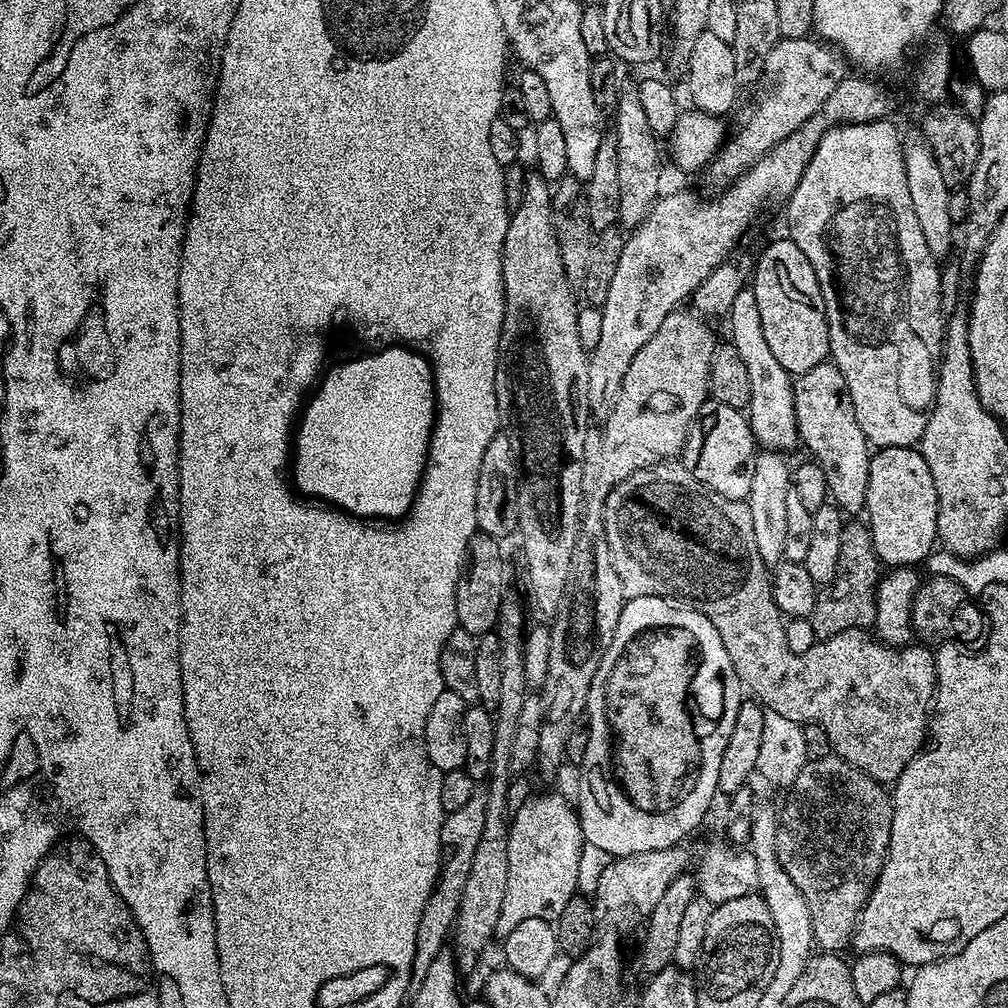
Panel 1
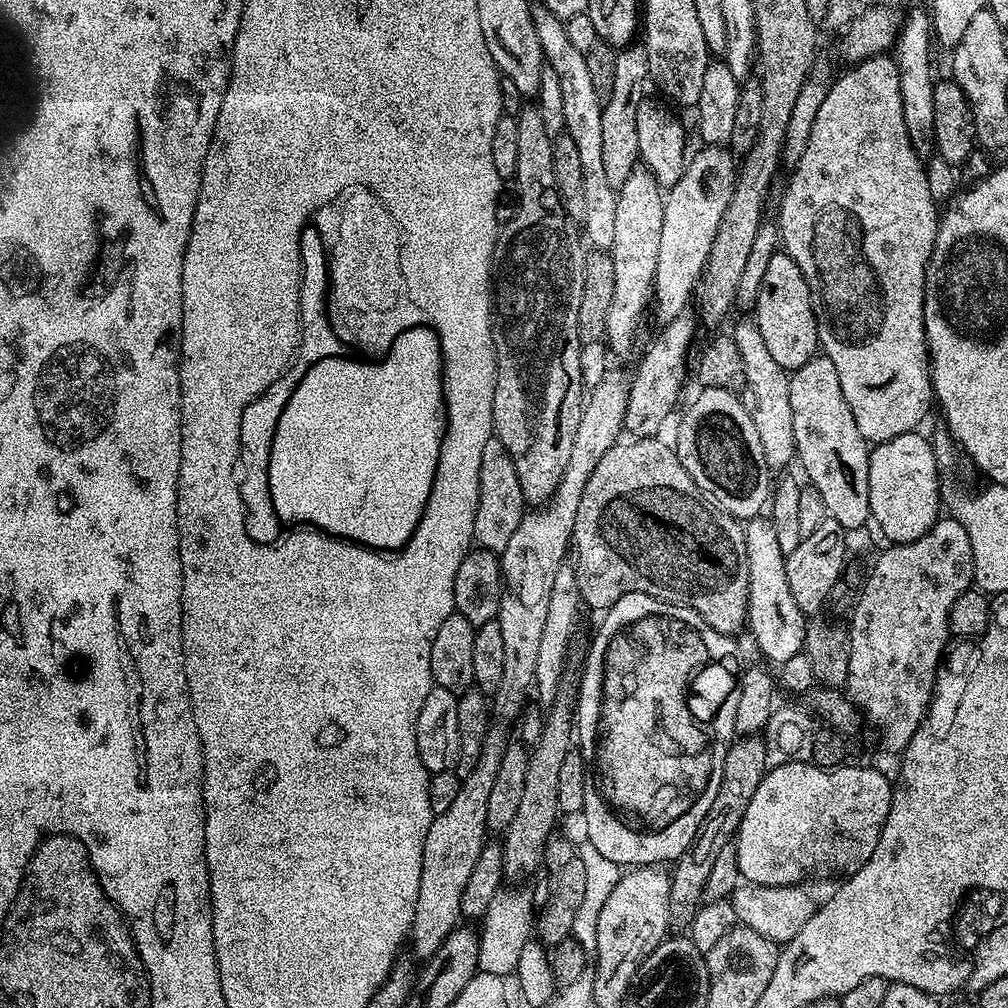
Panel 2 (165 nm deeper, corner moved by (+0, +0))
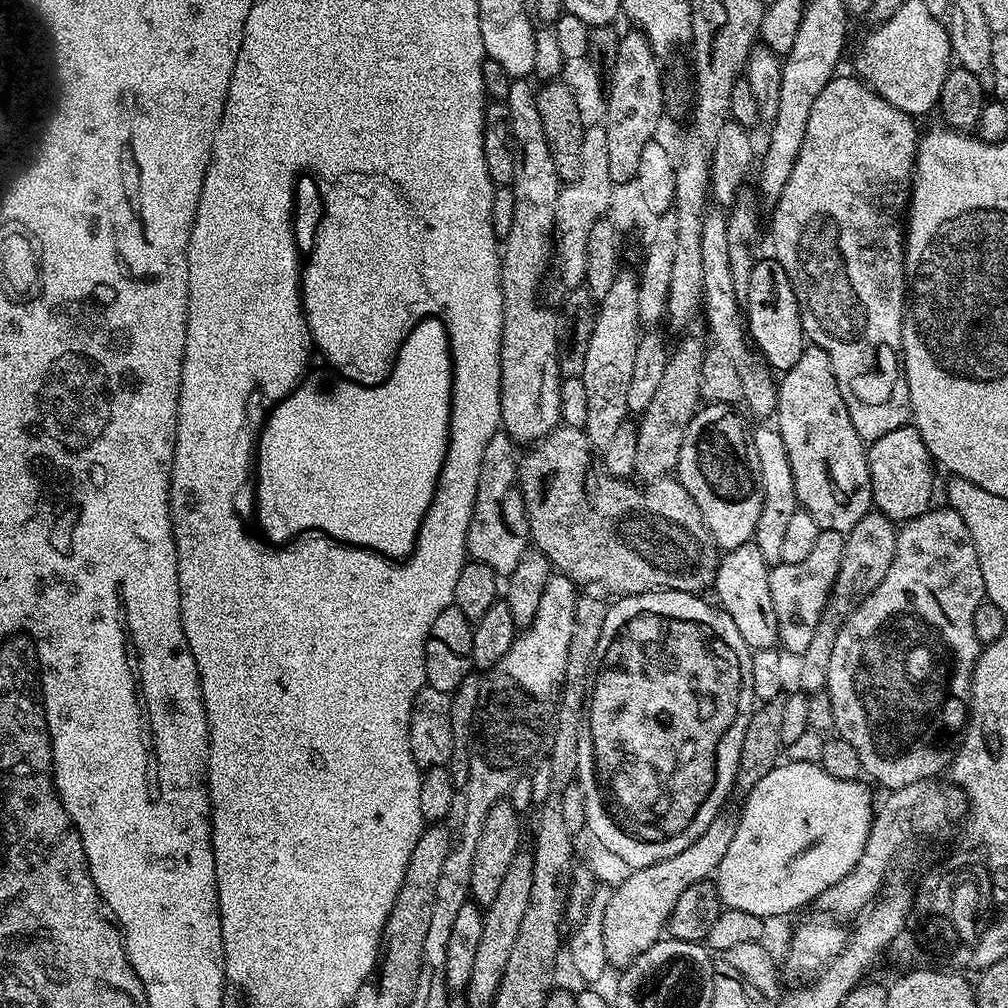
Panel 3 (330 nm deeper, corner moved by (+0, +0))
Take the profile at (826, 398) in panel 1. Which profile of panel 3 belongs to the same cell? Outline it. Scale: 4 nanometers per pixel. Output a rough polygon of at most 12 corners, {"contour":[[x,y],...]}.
{"contour":[[826,350],[779,377],[800,507],[847,534],[873,507],[866,441]]}

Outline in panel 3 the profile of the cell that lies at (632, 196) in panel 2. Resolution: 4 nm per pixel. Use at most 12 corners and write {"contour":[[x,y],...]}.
{"contour":[[638,276],[598,302],[583,374],[593,449],[614,442],[642,335]]}

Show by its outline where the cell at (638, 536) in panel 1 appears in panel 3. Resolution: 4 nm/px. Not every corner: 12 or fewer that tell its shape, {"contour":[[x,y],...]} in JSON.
{"contour":[[582,428],[519,457],[535,551],[613,597],[704,594],[720,556],[679,479],[635,488]]}

